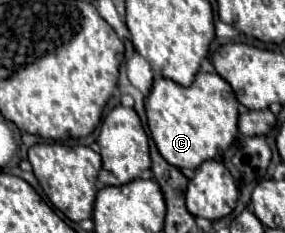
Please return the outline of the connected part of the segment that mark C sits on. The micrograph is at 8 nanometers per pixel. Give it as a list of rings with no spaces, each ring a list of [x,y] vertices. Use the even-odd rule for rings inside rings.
[[[197,73],[191,87],[181,87],[171,79],[157,77],[145,101],[147,126],[163,159],[179,169],[197,169],[209,159],[217,159],[237,137],[239,101],[231,85],[217,73]]]

